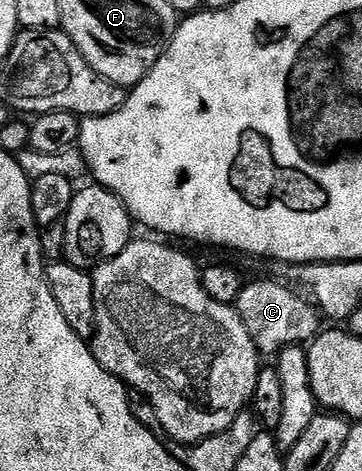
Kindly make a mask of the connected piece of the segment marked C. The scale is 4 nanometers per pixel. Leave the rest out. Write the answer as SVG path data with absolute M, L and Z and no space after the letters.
M256 280L253 284L252 281L245 283L234 307L246 326L257 352L265 357L272 355L275 357L286 348L307 345L316 339L322 328L319 311L291 287L283 288L276 280Z

